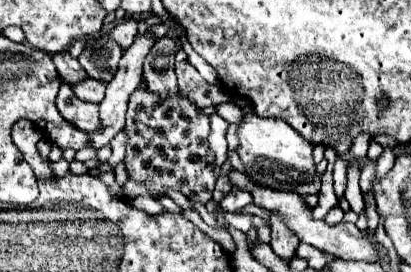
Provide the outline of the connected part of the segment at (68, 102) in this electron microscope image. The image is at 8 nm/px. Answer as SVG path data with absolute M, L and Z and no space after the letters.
M65 82L61 84L61 90L57 94L57 110L61 112L61 116L67 122L71 122L75 128L79 128L83 132L93 132L93 130L101 128L99 106L81 102L79 98L75 98L71 86Z

